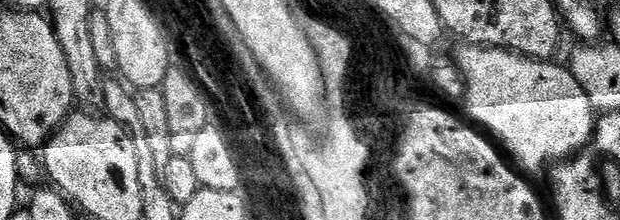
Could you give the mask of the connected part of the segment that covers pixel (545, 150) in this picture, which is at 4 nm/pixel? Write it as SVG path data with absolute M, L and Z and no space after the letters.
M502 47L462 48L455 66L465 79L463 103L469 106L472 122L494 140L502 139L504 150L513 154L512 162L522 172L541 171L545 166L560 164L590 146L595 112L568 66L560 67L557 61L527 59Z

